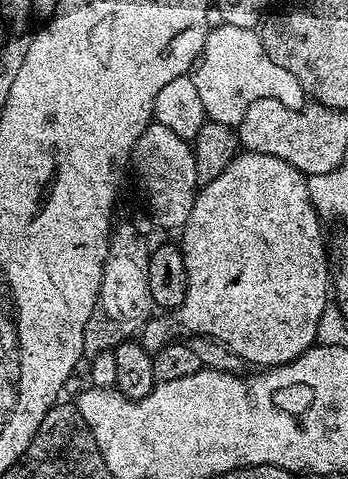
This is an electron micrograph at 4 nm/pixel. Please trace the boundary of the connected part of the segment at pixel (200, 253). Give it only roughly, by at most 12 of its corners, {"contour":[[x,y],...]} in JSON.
{"contour":[[239,153],[180,228],[190,336],[268,369],[317,343],[306,176]]}

